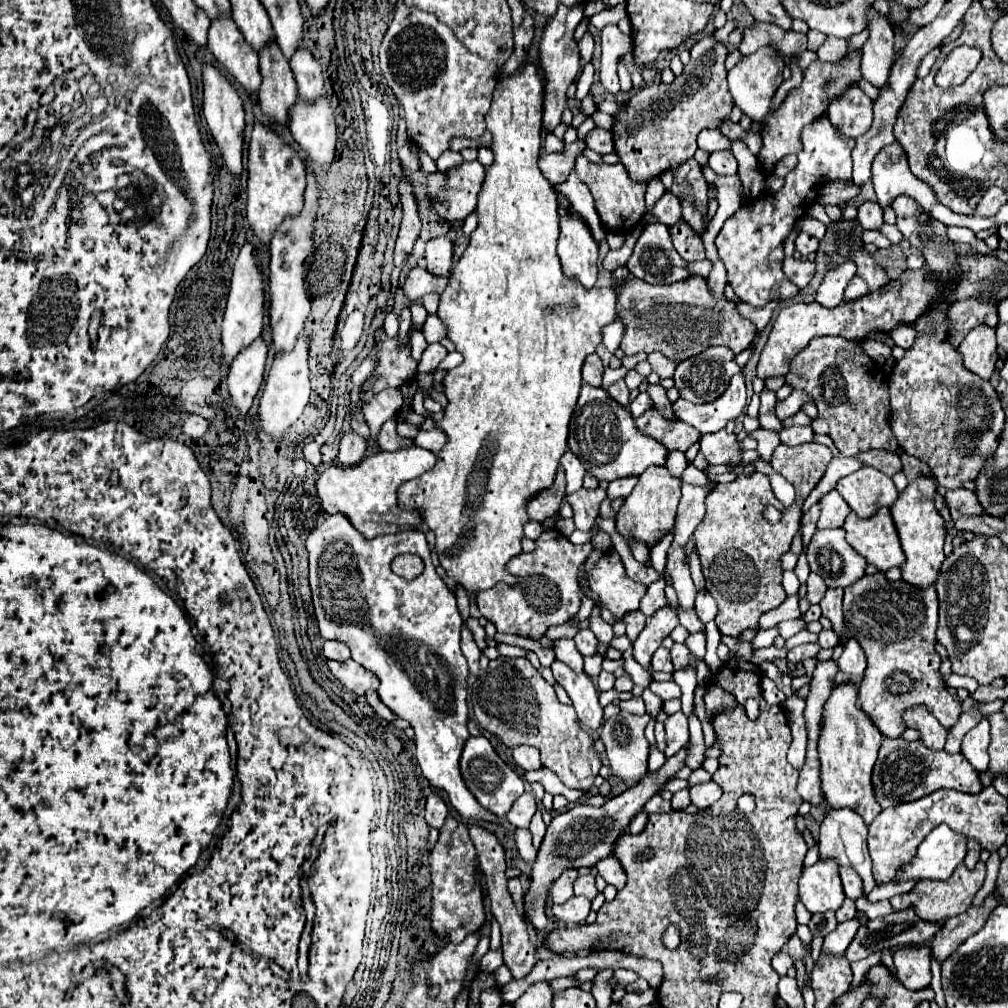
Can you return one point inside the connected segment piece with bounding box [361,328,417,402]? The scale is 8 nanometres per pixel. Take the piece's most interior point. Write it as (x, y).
(394, 367)

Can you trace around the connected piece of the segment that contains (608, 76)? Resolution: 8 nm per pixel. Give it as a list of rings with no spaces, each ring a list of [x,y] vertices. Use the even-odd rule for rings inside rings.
[[[609,24],[601,30],[601,68],[599,78],[607,92],[617,94],[619,92],[619,78],[617,78],[617,62],[619,56],[629,54],[633,50],[633,38],[625,36],[617,24]]]

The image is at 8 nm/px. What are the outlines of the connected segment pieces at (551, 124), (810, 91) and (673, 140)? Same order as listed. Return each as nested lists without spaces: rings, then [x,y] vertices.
[[[577,4],[573,8],[559,6],[557,14],[549,20],[543,32],[539,62],[543,70],[543,84],[545,84],[543,86],[543,124],[549,130],[553,130],[561,122],[561,114],[565,108],[565,92],[579,72],[579,48],[577,42],[573,40],[573,32],[581,20],[583,20],[583,4]]]
[[[849,50],[837,64],[831,62],[811,62],[809,68],[803,74],[803,82],[793,88],[787,98],[781,102],[781,106],[767,116],[767,122],[761,130],[761,150],[757,154],[757,162],[759,168],[767,174],[773,174],[777,162],[787,156],[787,154],[799,154],[803,150],[801,144],[801,130],[809,124],[815,122],[817,118],[821,118],[823,114],[827,114],[827,108],[833,100],[837,100],[841,94],[845,94],[845,90],[853,84],[861,82],[861,70],[859,70],[859,62],[861,62],[861,50]]]
[[[715,36],[701,38],[691,48],[691,60],[683,66],[681,76],[665,88],[647,84],[645,88],[635,90],[623,110],[613,116],[613,152],[619,156],[633,182],[649,184],[663,172],[693,158],[697,150],[697,134],[703,128],[719,128],[729,120],[733,98],[727,88],[727,52],[727,46]]]

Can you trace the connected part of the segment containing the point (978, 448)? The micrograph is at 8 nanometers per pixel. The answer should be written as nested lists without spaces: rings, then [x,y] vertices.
[[[941,302],[937,304],[937,308],[925,314],[925,318],[919,318],[915,322],[915,330],[917,330],[915,346],[907,350],[905,358],[899,360],[891,370],[889,396],[891,396],[891,410],[893,410],[891,430],[899,446],[907,454],[925,462],[933,470],[937,482],[943,488],[953,490],[953,488],[961,488],[961,482],[973,480],[975,474],[985,464],[985,460],[989,458],[989,454],[997,450],[997,434],[1001,434],[1001,426],[1005,424],[1005,414],[995,388],[983,378],[977,378],[977,374],[969,374],[969,370],[961,366],[961,354],[957,354],[957,350],[945,342],[945,318],[943,318],[945,308],[949,308],[949,304]]]

